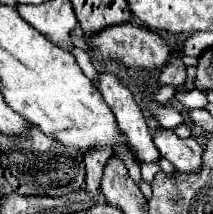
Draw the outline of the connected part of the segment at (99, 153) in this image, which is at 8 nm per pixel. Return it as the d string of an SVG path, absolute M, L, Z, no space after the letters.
M109 147L103 149L93 149L85 155L85 167L87 167L87 177L85 177L85 191L89 197L99 195L99 185L103 177L103 167L105 163L113 157L113 151Z

